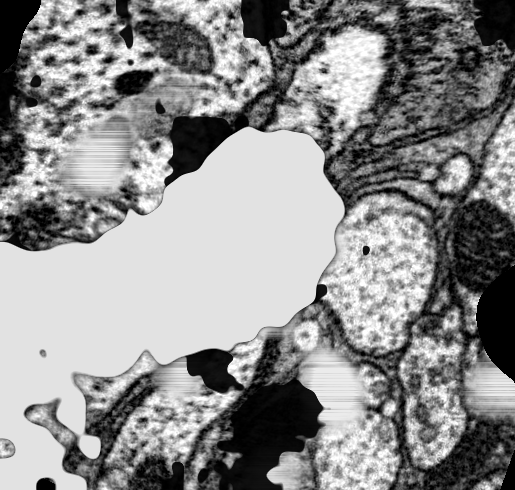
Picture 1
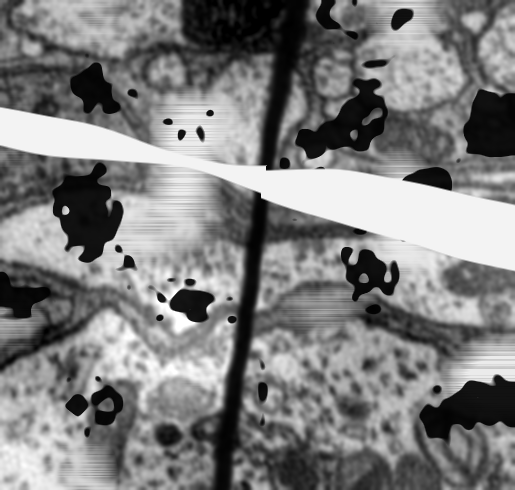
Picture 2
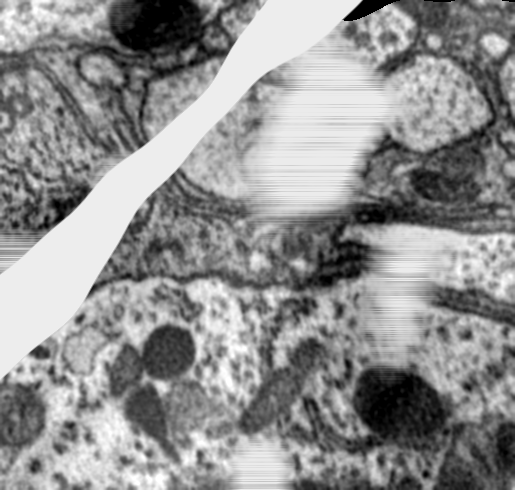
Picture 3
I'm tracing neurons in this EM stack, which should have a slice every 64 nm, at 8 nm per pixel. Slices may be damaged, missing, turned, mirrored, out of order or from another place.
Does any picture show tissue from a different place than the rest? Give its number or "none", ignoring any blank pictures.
none

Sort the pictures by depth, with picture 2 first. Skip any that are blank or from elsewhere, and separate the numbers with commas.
2, 1, 3

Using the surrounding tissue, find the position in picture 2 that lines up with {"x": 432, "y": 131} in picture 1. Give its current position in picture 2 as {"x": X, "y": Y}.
{"x": 124, "y": 116}

